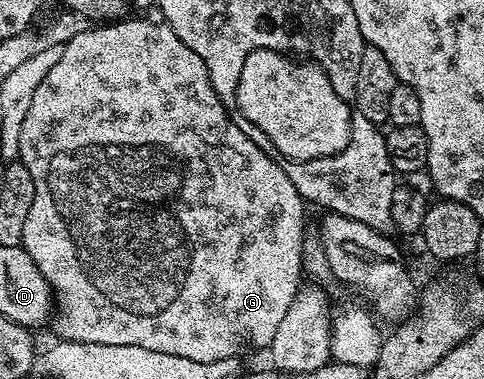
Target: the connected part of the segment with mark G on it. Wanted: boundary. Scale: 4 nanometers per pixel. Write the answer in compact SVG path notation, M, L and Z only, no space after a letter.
M127 18L117 22L106 22L101 26L91 26L88 30L84 30L84 34L76 34L72 42L64 45L60 62L56 62L56 66L48 70L44 82L36 86L36 94L32 97L28 114L24 117L24 126L20 126L20 150L18 151L20 162L28 166L28 174L32 174L32 182L36 186L36 198L32 198L32 210L28 210L28 218L24 222L24 238L20 247L32 258L32 262L36 262L40 274L44 274L53 291L56 301L56 315L52 320L55 337L100 346L144 346L144 350L156 350L156 354L176 354L176 358L192 358L192 362L220 362L224 358L233 356L245 357L245 352L254 352L257 348L269 349L272 338L276 338L276 330L280 322L284 322L284 314L288 314L288 306L292 306L304 280L302 244L307 240L308 232L306 232L306 220L302 217L302 208L304 209L302 195L298 193L296 186L292 186L292 178L284 174L281 163L277 159L274 161L275 157L271 153L256 146L256 142L252 142L252 138L248 138L248 134L240 130L236 120L220 102L200 54L192 54L192 50L188 50L188 46L184 46L184 42L180 42L180 38L176 38L176 34L164 22L159 22L157 19L156 21L134 19Z

